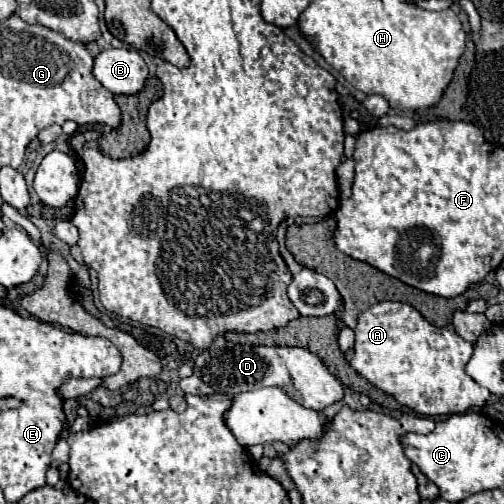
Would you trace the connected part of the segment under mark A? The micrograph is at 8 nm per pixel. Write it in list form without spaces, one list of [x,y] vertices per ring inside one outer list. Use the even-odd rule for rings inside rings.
[[[379,302],[359,316],[355,328],[355,356],[351,358],[349,364],[367,382],[391,394],[399,404],[409,406],[417,414],[441,416],[441,414],[461,414],[473,406],[481,408],[491,396],[489,390],[479,386],[475,380],[469,380],[465,372],[471,354],[473,354],[471,342],[463,340],[459,334],[447,328],[437,328],[435,324],[427,322],[413,306],[405,302]]]

